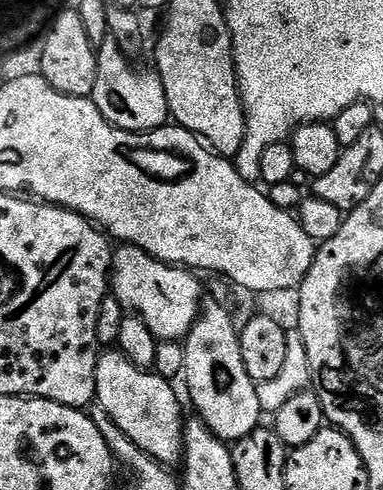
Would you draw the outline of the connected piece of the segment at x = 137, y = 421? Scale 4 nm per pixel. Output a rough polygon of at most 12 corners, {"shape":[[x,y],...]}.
{"shape":[[119,349],[98,354],[96,406],[170,469],[186,416],[170,380]]}

